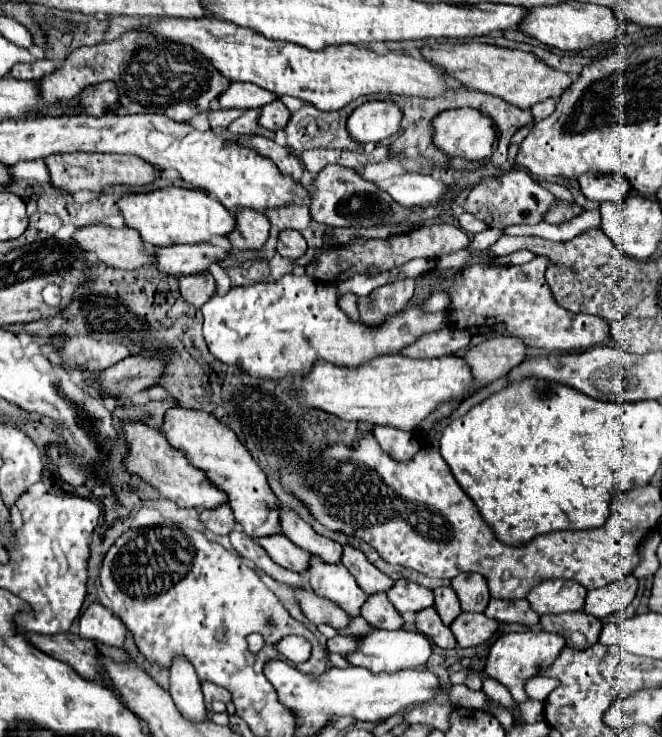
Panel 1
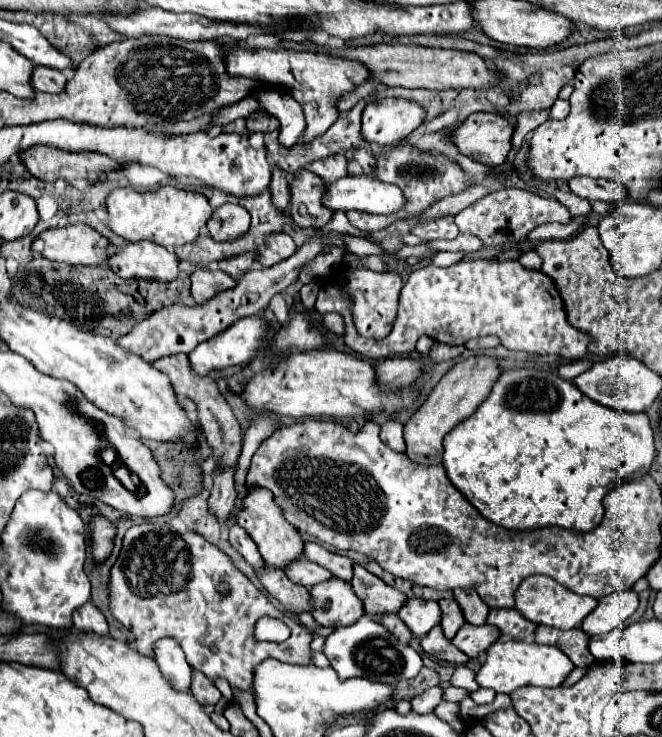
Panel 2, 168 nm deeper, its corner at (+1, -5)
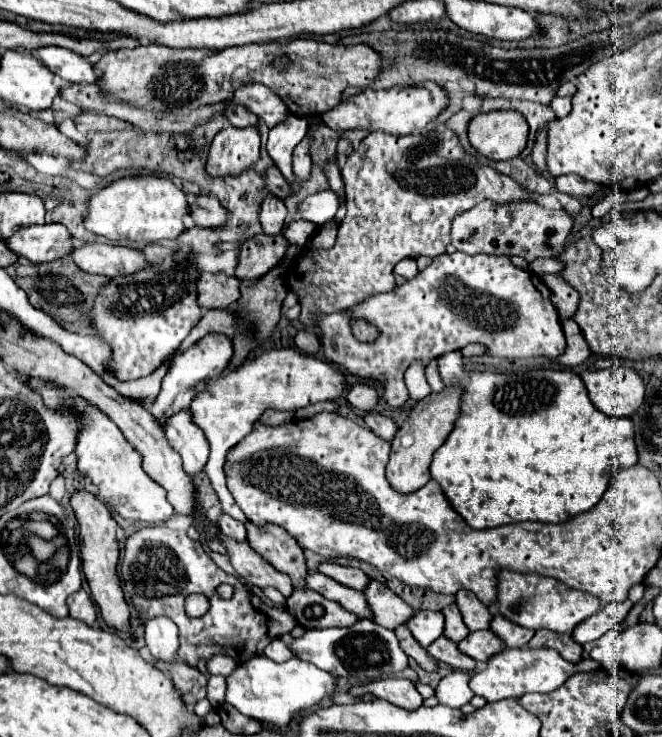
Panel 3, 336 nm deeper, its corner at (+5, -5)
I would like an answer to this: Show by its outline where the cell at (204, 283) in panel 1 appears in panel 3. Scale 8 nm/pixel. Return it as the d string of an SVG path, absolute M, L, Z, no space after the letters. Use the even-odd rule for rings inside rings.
M202 273L198 281L198 303L204 309L228 309L240 299L240 281L226 273Z

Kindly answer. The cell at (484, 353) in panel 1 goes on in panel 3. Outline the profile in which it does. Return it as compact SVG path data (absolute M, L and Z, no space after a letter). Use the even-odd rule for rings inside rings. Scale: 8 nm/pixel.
M444 387L442 393L430 393L426 399L416 403L408 419L402 423L402 427L392 439L390 461L386 465L386 479L394 491L408 495L418 491L418 487L424 487L430 481L432 455L454 429L458 415L460 415L460 389L456 387Z

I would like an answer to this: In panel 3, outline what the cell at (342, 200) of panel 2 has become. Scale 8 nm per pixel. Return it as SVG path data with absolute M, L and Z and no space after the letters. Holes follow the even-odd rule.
M328 189L328 191L320 191L306 197L298 205L296 219L310 221L314 225L324 225L336 215L336 211L338 211L338 197Z

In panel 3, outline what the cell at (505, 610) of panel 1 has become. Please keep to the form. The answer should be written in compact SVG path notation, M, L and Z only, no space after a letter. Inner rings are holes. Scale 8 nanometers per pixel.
M496 615L492 619L492 627L490 627L508 647L524 647L532 637L534 631L518 627L516 623L510 623L508 619L502 619L500 615Z

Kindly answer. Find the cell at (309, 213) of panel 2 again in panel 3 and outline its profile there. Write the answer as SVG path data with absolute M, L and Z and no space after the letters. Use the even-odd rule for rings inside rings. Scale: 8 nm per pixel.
M268 167L266 169L266 191L272 195L278 195L282 199L282 197L288 197L292 189L286 187L286 181L282 179L282 175L276 167Z

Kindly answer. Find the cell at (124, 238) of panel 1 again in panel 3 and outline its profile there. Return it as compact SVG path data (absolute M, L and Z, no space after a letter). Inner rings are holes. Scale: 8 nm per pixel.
M46 223L24 227L12 237L6 237L4 243L20 257L26 257L32 263L48 263L52 259L62 259L72 251L70 233L60 223Z

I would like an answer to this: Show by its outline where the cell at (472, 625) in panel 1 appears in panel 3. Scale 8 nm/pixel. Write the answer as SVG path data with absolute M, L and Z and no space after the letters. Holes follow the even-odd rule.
M474 631L458 643L458 649L476 661L488 661L498 651L504 651L506 643L492 631Z

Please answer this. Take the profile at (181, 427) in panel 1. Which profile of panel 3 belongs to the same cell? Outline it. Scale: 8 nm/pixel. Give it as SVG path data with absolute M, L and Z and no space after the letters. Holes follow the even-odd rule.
M248 521L246 541L256 553L266 557L272 567L276 567L280 573L286 573L292 579L294 589L306 585L308 567L304 561L304 553L298 547L296 539L290 537L286 531L282 531L282 527L274 525L254 527Z

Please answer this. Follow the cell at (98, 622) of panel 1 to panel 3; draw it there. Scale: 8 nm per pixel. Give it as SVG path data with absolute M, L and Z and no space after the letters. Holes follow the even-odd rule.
M80 589L74 595L70 595L68 607L70 607L70 617L80 619L80 621L84 621L88 625L94 625L94 621L96 621L96 607L94 607L90 595L84 589Z

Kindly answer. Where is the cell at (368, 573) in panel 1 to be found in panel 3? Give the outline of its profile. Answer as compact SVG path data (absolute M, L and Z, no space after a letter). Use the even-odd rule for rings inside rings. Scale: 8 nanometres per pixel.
M370 581L370 587L366 587L364 595L370 603L370 609L374 611L374 621L390 631L408 623L408 619L414 615L412 607L380 581Z

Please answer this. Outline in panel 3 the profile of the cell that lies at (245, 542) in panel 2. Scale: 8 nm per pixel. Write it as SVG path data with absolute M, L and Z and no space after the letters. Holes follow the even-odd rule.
M222 511L222 513L218 515L216 523L218 523L218 527L220 527L220 531L222 531L224 535L230 535L232 539L238 539L238 541L246 541L244 525L242 525L240 521L232 519L228 513L224 513L224 511Z

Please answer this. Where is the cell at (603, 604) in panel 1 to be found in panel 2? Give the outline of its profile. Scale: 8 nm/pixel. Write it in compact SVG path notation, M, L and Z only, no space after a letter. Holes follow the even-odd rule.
M634 589L620 591L598 599L598 607L582 621L582 629L596 637L616 629L622 621L626 621L638 607L638 595Z

